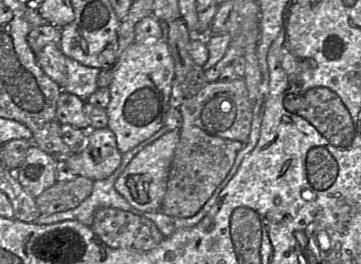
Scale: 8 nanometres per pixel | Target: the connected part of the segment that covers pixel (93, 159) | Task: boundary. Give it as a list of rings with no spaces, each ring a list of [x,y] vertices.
[[[104,127],[90,130],[84,149],[61,164],[76,176],[99,181],[109,177],[119,167],[122,155],[115,134]]]

